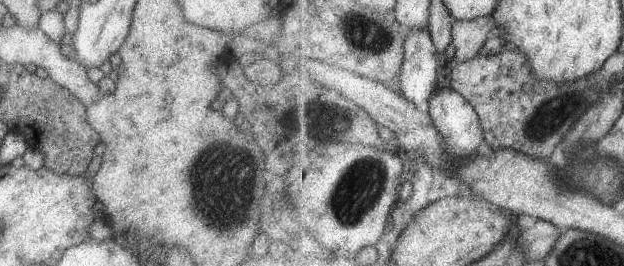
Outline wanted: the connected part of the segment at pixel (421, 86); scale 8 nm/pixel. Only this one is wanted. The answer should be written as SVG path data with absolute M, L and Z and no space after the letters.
M430 30L409 33L401 90L403 97L416 106L430 103L438 93L438 71L442 65L439 57Z

